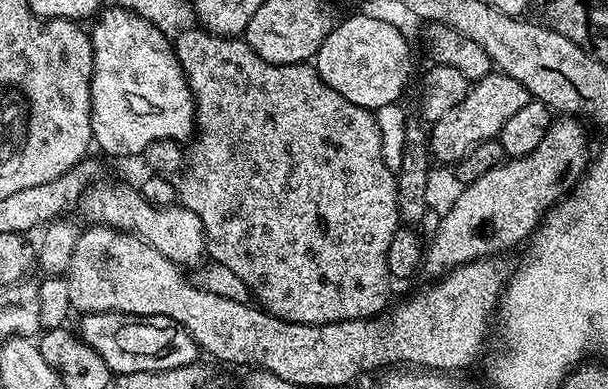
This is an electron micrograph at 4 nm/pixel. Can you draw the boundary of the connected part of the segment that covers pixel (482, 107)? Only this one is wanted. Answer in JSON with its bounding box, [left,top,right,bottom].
[428,72,531,164]

